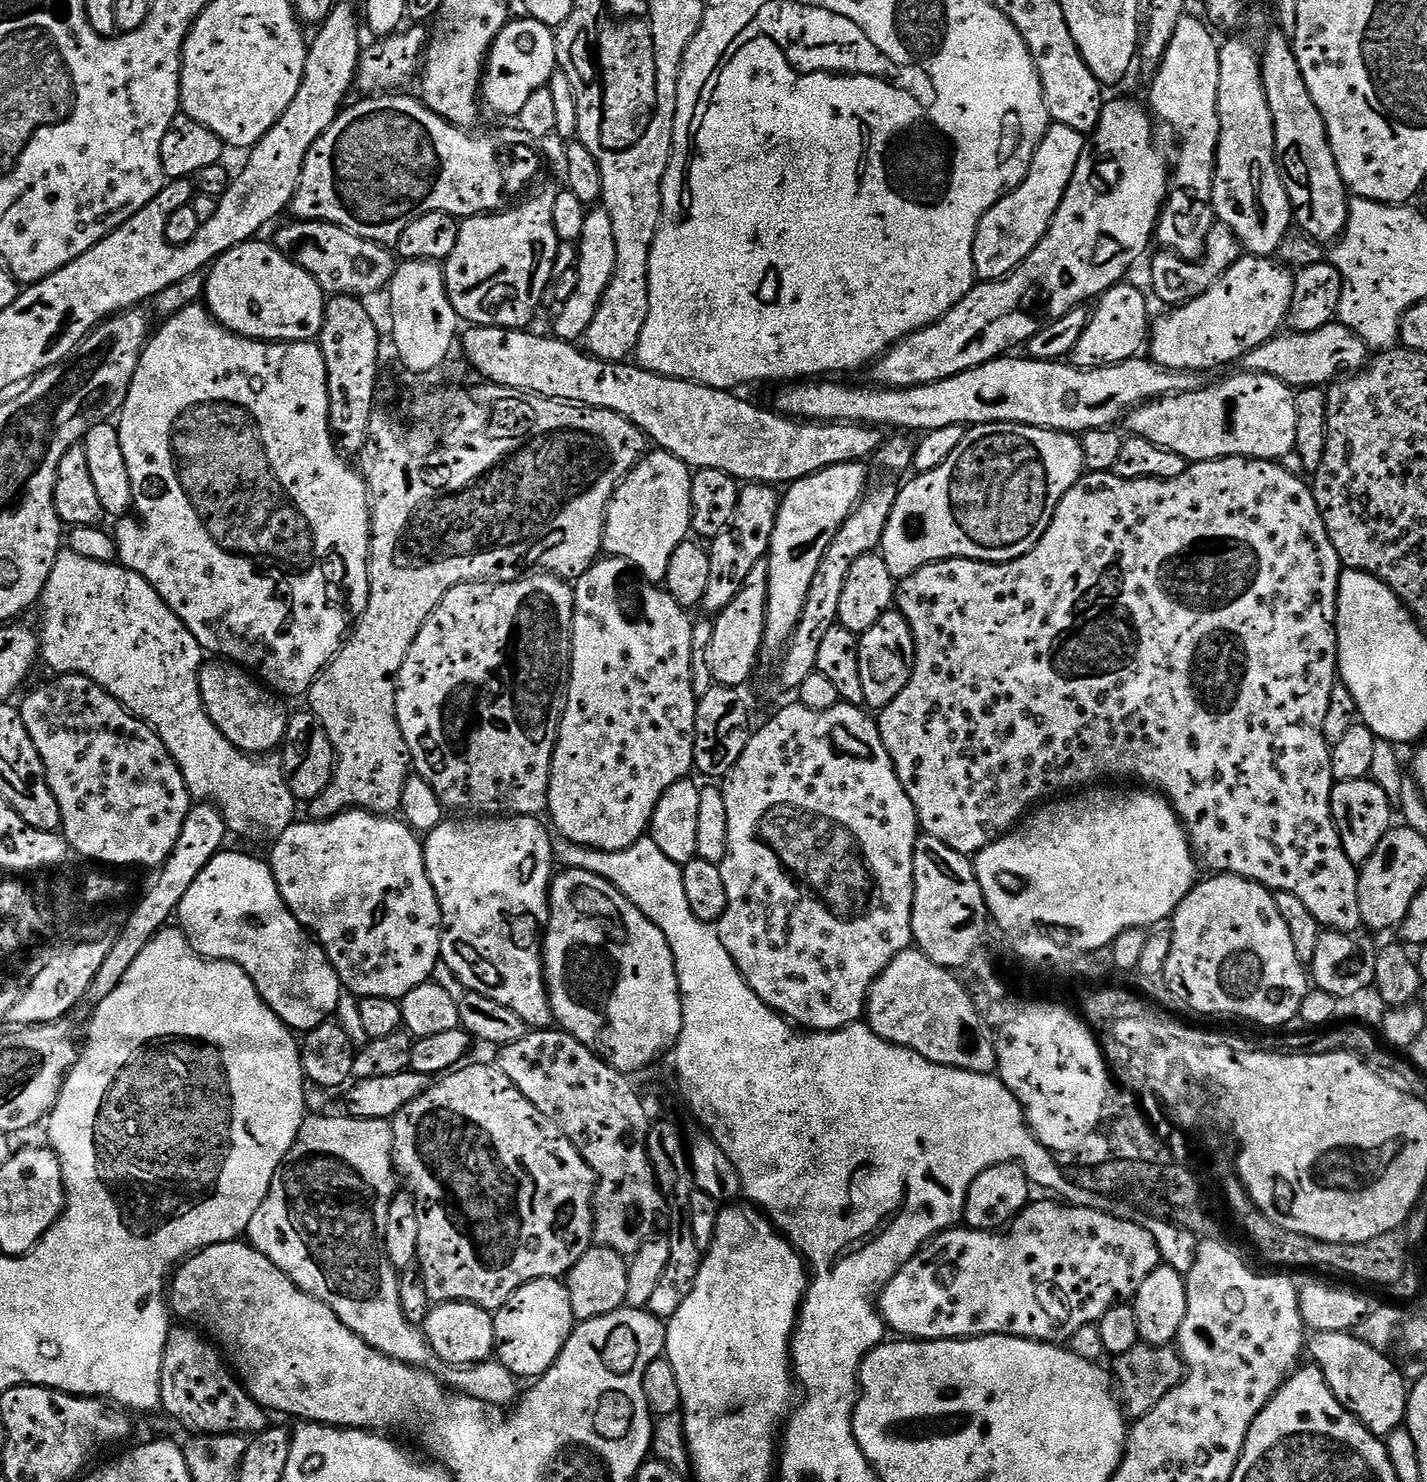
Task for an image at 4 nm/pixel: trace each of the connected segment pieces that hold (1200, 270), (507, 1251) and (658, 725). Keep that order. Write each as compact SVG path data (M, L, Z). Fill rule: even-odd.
M1216 222L1206 238L1204 255L1200 259L1187 260L1176 252L1167 250L1157 253L1152 260L1151 295L1156 295L1162 303L1168 304L1164 306L1179 306L1206 294L1206 290L1210 290L1210 286L1214 286L1214 282L1218 282L1218 278L1222 278L1222 274L1226 274L1226 270L1230 270L1230 266L1234 266L1234 262L1240 260L1242 249L1234 230L1230 230L1230 226Z
M468 1064L457 1066L451 1072L445 1072L429 1086L420 1096L414 1098L390 1121L390 1135L392 1138L392 1162L395 1171L405 1180L407 1191L411 1192L416 1203L416 1217L418 1218L418 1254L416 1259L420 1269L420 1277L424 1280L426 1294L433 1305L445 1304L457 1300L485 1308L490 1313L496 1313L502 1305L517 1292L523 1284L532 1280L555 1280L567 1277L568 1271L576 1265L578 1258L586 1254L588 1248L593 1247L592 1234L592 1194L596 1191L596 1175L582 1158L582 1154L546 1118L546 1114L539 1112L502 1074L502 1070L495 1064Z
M601 558L574 582L574 618L572 619L572 673L568 679L568 698L564 702L564 716L560 719L560 732L556 735L556 749L552 755L552 777L548 783L547 815L552 815L551 827L557 828L563 839L581 844L584 848L597 848L603 852L626 850L634 842L645 839L649 831L652 815L666 790L674 782L685 779L693 771L694 734L696 733L696 702L692 685L690 666L690 642L692 641L693 617L666 590L652 586L647 590L640 604L640 617L631 620L620 605L621 561L615 558Z

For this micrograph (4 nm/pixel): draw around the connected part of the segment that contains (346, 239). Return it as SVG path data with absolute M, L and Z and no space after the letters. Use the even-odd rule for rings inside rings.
M293 219L291 223L277 230L275 246L283 256L289 256L295 264L302 266L302 270L311 274L325 294L361 298L383 289L391 280L394 256L385 245L364 240L342 226L327 224L324 220Z

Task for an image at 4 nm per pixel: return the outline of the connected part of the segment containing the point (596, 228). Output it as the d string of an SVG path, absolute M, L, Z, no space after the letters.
M602 206L591 209L582 226L582 234L578 241L580 261L574 264L576 270L576 289L564 304L559 305L556 316L554 335L557 340L580 342L587 337L590 322L594 322L594 314L602 302L602 294L606 294L606 286L614 274L616 251L614 250L614 226L610 222L610 214Z

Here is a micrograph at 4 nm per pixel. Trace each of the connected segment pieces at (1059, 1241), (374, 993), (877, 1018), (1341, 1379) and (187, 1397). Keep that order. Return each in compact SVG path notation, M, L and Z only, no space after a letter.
M1056 1198L1044 1199L1048 1200L1033 1199L1027 1208L1020 1211L1007 1230L984 1232L981 1228L953 1226L933 1236L900 1267L898 1274L894 1274L890 1282L880 1289L878 1307L885 1325L891 1331L893 1328L897 1337L914 1340L973 1340L975 1336L1021 1336L1023 1340L1041 1340L1043 1344L1063 1345L1072 1337L1074 1330L1099 1322L1117 1304L1131 1301L1138 1286L1142 1286L1142 1282L1146 1282L1146 1278L1150 1278L1150 1274L1154 1274L1154 1270L1161 1267L1158 1245L1143 1223L1119 1220L1118 1217L1112 1216L1111 1211L1073 1208Z
M353 810L343 812L329 820L305 819L304 824L294 822L285 832L275 837L276 845L272 848L270 863L274 882L280 891L280 897L286 902L286 906L298 918L298 922L314 937L326 958L334 966L341 985L357 998L369 996L370 998L390 998L401 1001L410 990L429 983L432 979L432 971L440 958L440 930L442 921L440 918L440 907L438 898L434 894L434 886L430 886L430 878L426 874L424 865L424 846L421 837L413 832L403 819L389 818L387 816L376 816L373 812Z
M919 950L898 954L868 989L866 1023L878 1038L922 1054L935 1064L983 1076L995 1073L996 1046L963 983Z
M1312 1332L1306 1352L1312 1355L1311 1363L1322 1370L1334 1398L1338 1398L1345 1410L1359 1418L1375 1436L1387 1438L1395 1428L1405 1423L1410 1388L1407 1383L1404 1385L1403 1374L1392 1365L1391 1355L1374 1350L1373 1346L1359 1341L1351 1332Z
M169 1327L162 1354L160 1402L163 1411L168 1411L188 1434L202 1432L255 1434L269 1427L269 1413L264 1405L244 1389L243 1384L234 1375L233 1369L226 1363L225 1357L218 1351L217 1345L207 1339L204 1341L192 1329L195 1327L180 1327L184 1328Z

